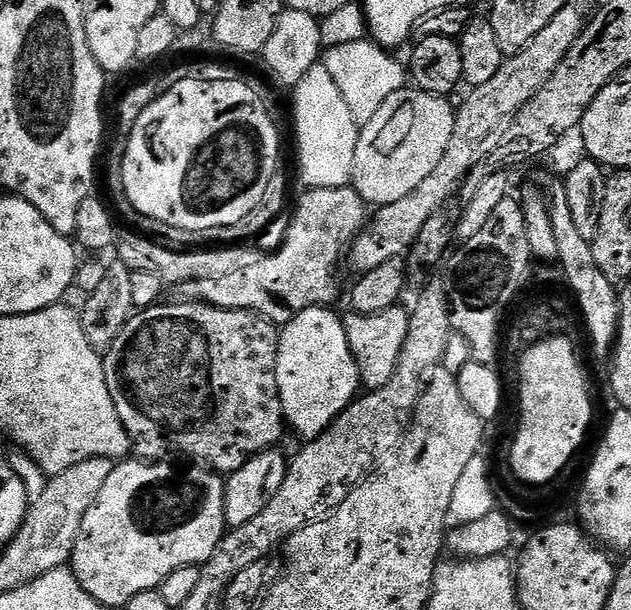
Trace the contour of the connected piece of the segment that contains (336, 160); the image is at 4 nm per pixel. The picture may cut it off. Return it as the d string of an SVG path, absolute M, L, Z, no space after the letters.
M319 62L308 70L308 74L304 74L304 78L300 78L300 82L295 84L292 89L294 95L294 132L298 135L298 168L302 171L302 180L306 183L307 189L311 188L344 188L351 183L354 174L354 159L356 158L356 142L358 141L358 133L360 126L352 118L352 113L348 111L348 106L344 103L344 98L340 98L340 90L336 87L336 82L332 82L332 74L328 74L325 63Z

